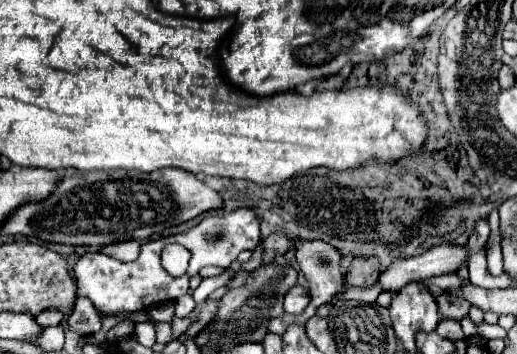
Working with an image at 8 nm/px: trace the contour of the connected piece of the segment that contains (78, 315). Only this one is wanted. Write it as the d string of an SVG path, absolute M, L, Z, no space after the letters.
M76 298L74 310L68 316L68 330L78 336L92 336L102 330L102 314L88 302L88 298Z

